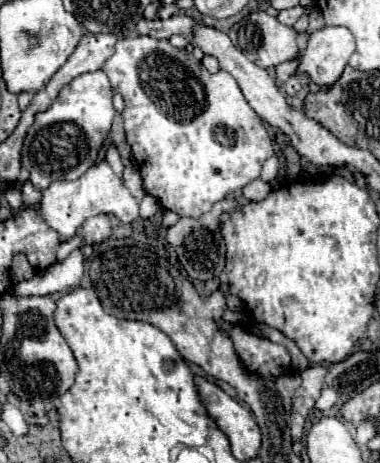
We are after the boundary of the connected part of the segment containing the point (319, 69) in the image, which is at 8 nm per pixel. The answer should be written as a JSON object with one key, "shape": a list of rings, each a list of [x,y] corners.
{"shape":[[[323,27],[323,29],[311,33],[305,51],[297,55],[299,65],[297,65],[295,73],[305,73],[309,77],[309,81],[319,87],[329,87],[329,85],[337,83],[337,79],[341,77],[351,53],[353,53],[353,47],[355,47],[355,39],[347,27]]]}

